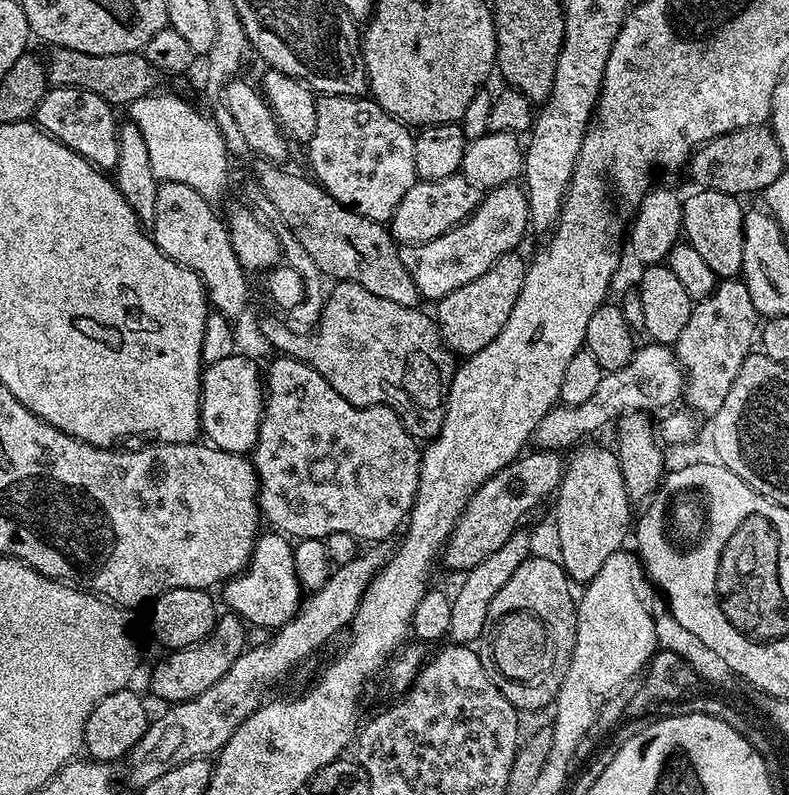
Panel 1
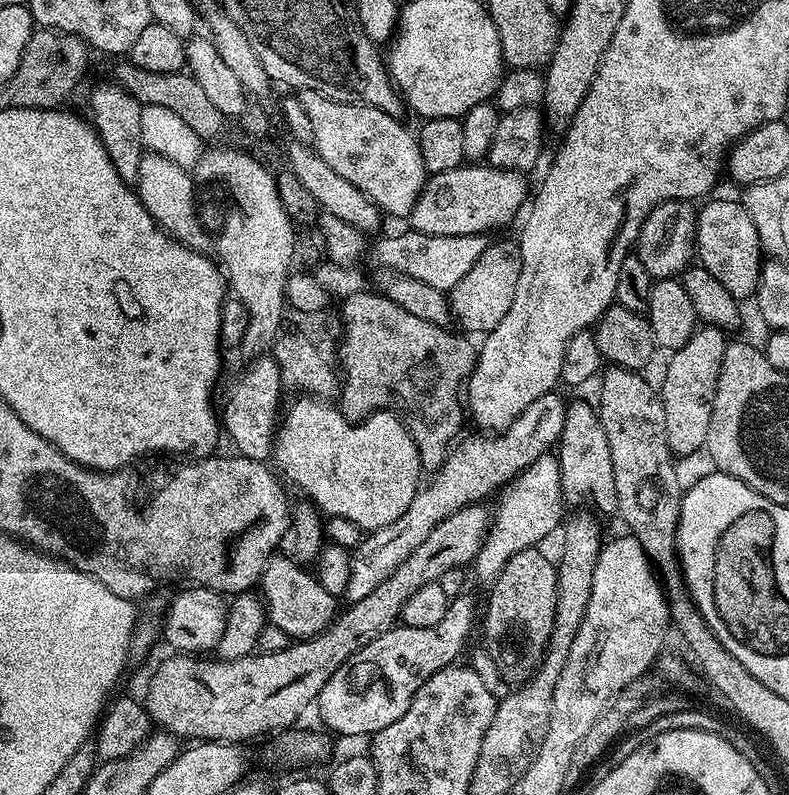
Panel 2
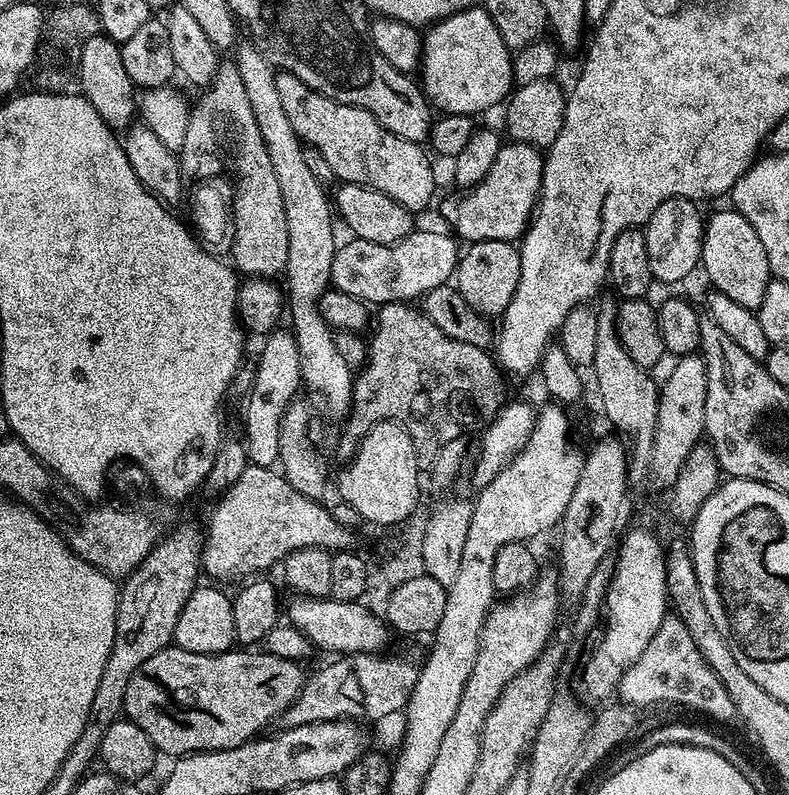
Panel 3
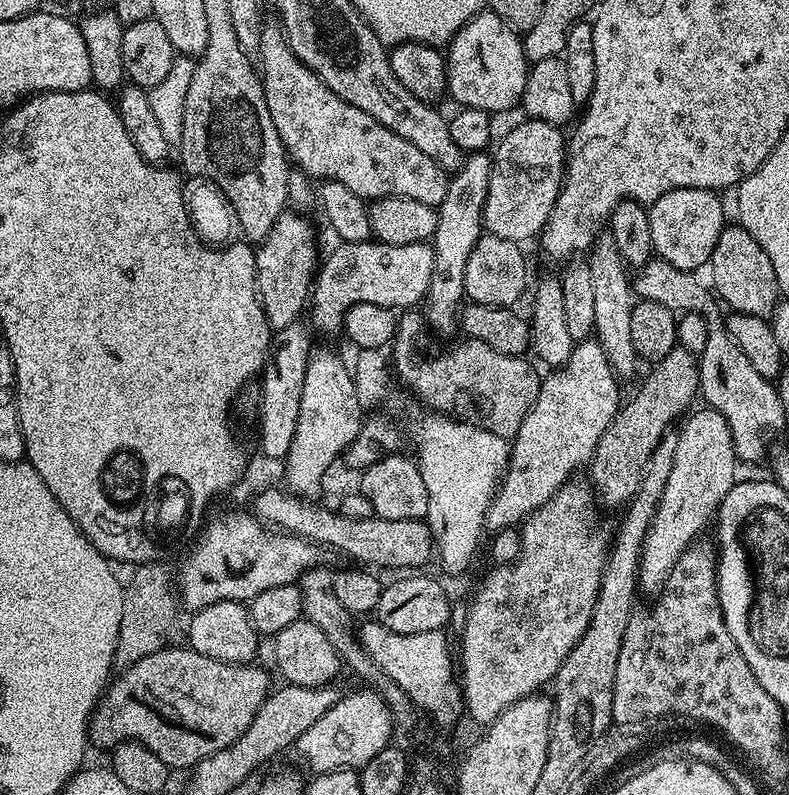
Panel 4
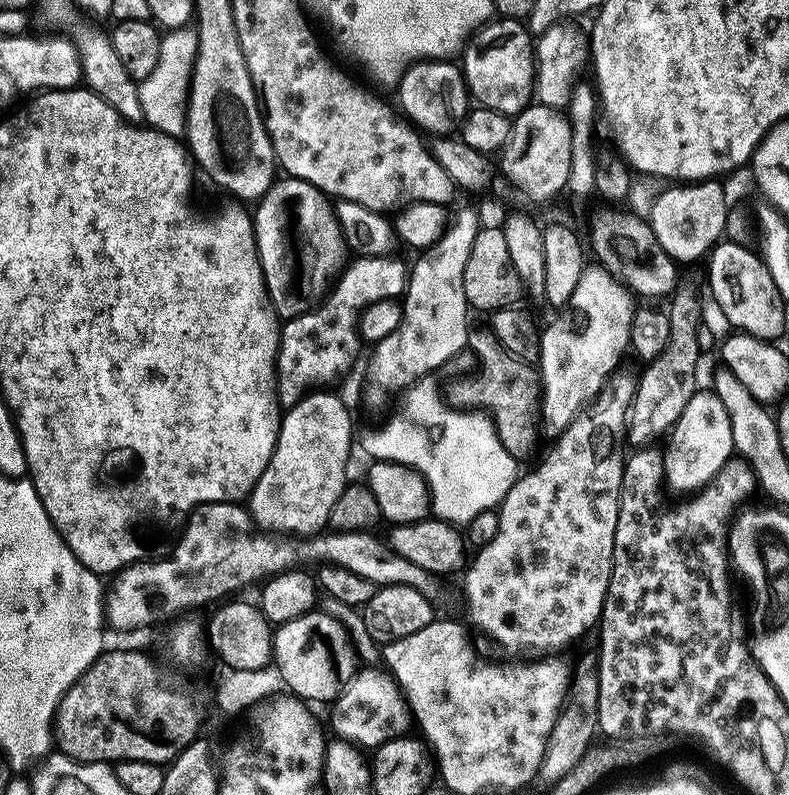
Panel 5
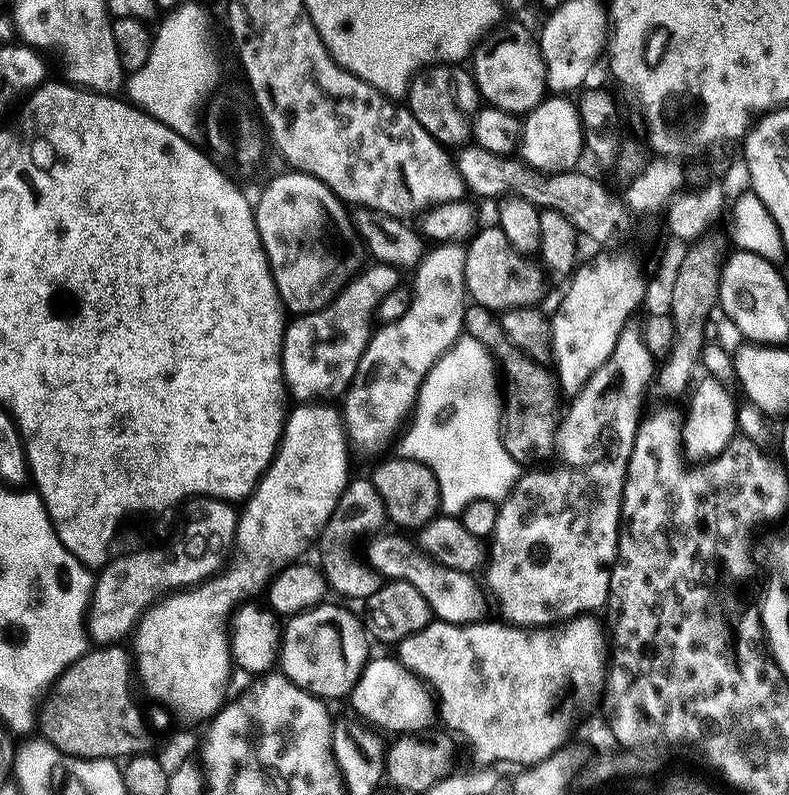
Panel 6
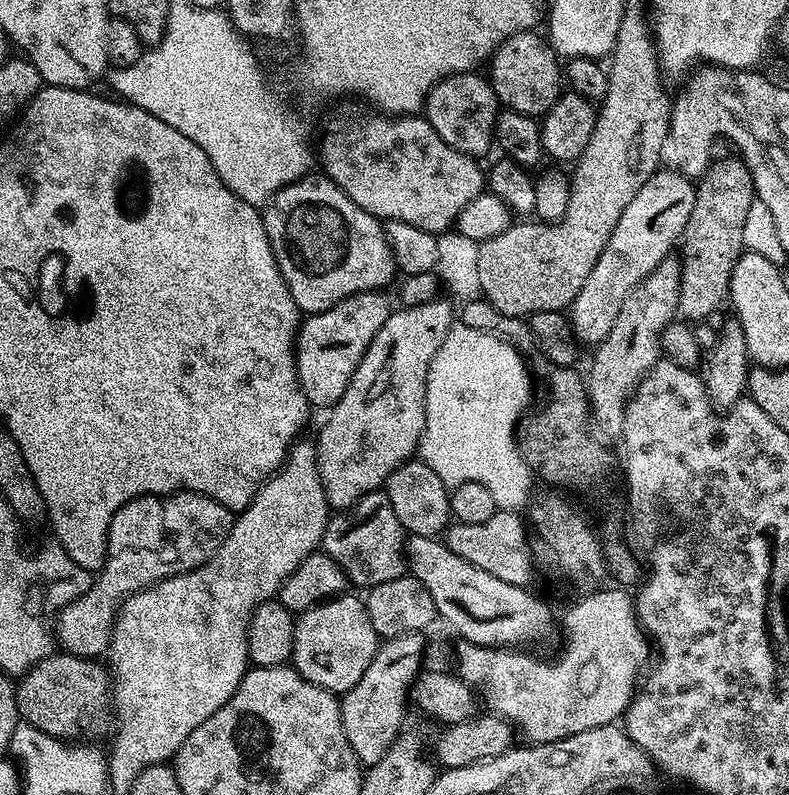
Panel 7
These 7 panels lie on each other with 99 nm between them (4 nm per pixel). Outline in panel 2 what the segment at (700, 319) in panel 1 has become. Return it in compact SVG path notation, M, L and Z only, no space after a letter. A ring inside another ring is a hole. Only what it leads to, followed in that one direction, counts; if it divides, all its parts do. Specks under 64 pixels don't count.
M711 326L697 327L686 346L675 349L664 368L664 381L658 384L662 410L666 410L666 442L673 457L692 456L708 443L710 414L718 386L720 363L726 343L725 333Z

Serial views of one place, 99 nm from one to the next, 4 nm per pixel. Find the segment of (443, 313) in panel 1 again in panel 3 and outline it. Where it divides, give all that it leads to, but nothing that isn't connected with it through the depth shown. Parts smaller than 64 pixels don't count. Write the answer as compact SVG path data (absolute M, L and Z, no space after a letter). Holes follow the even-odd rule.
M478 240L463 249L460 262L456 266L454 286L471 308L486 317L496 318L504 313L506 306L510 306L514 290L518 290L519 277L520 250L513 241Z

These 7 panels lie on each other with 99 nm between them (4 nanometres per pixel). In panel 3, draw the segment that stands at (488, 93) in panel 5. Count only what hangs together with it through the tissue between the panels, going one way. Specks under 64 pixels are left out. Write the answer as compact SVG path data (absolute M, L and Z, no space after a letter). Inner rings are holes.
M473 6L436 21L423 33L422 39L424 59L420 61L418 76L433 109L475 117L476 112L484 112L495 104L503 105L509 99L514 88L513 53L502 42L498 26L494 26L483 6Z

